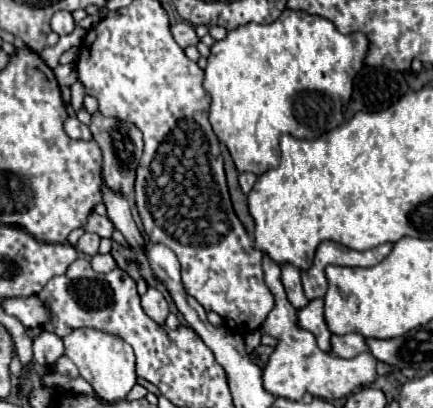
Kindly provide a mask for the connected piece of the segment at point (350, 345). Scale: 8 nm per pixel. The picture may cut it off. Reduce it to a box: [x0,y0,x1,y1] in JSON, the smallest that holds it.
[331,333,369,357]

